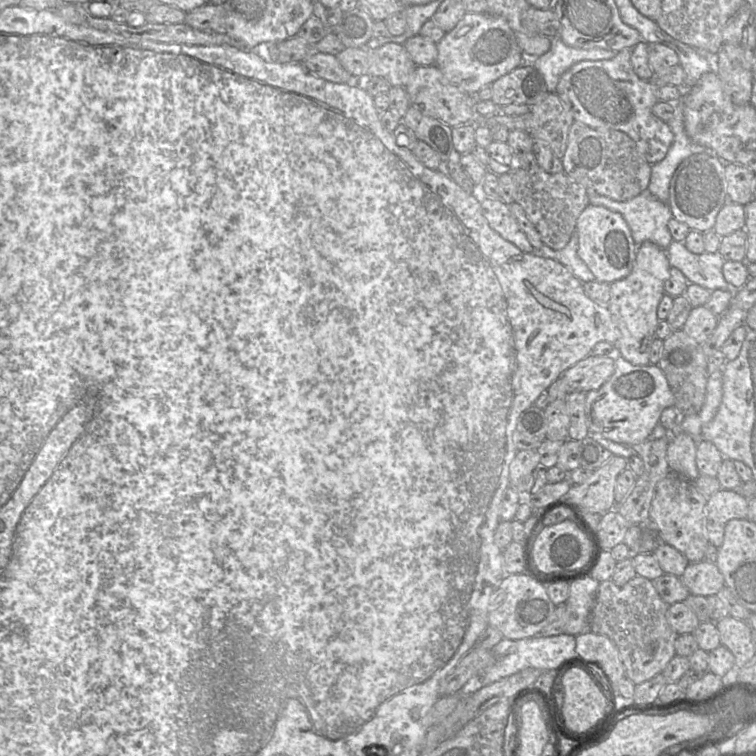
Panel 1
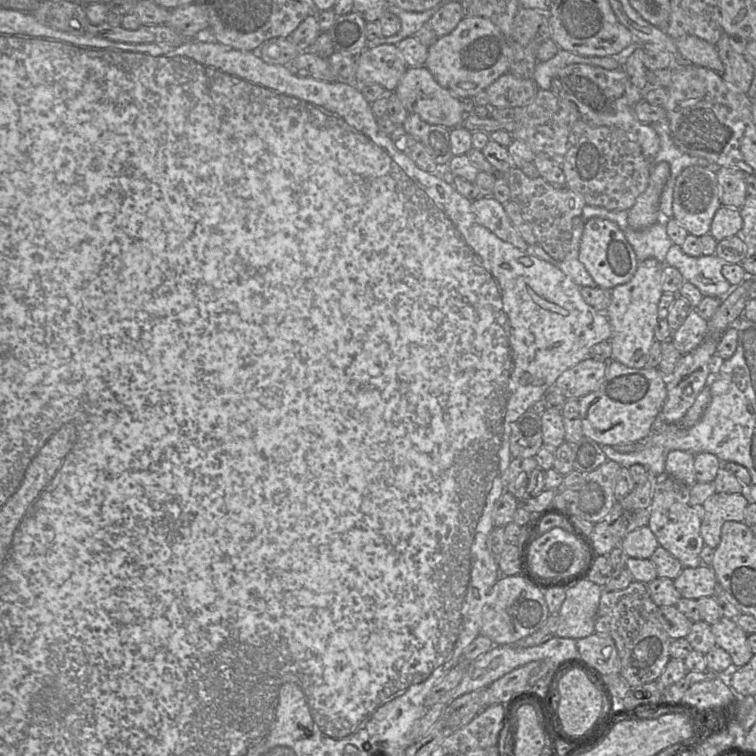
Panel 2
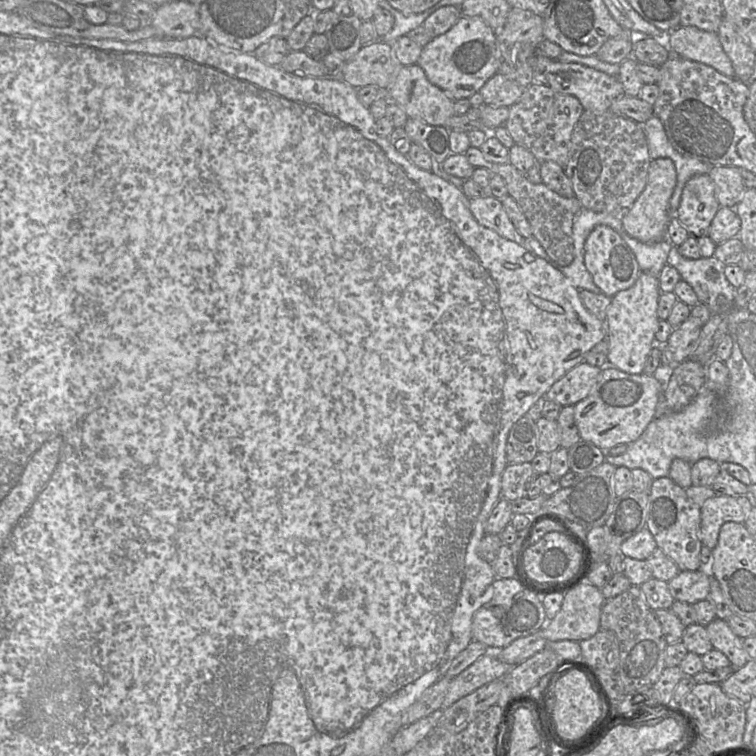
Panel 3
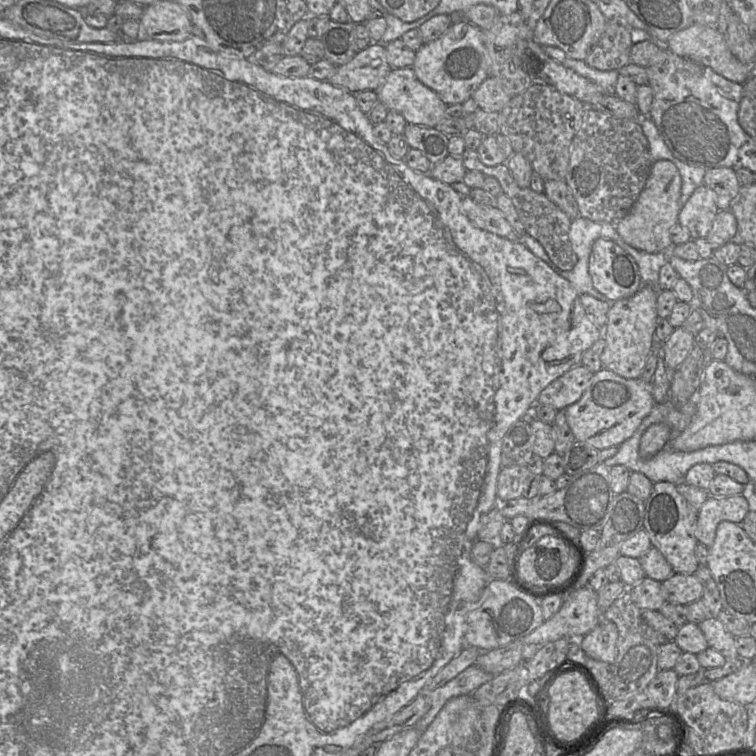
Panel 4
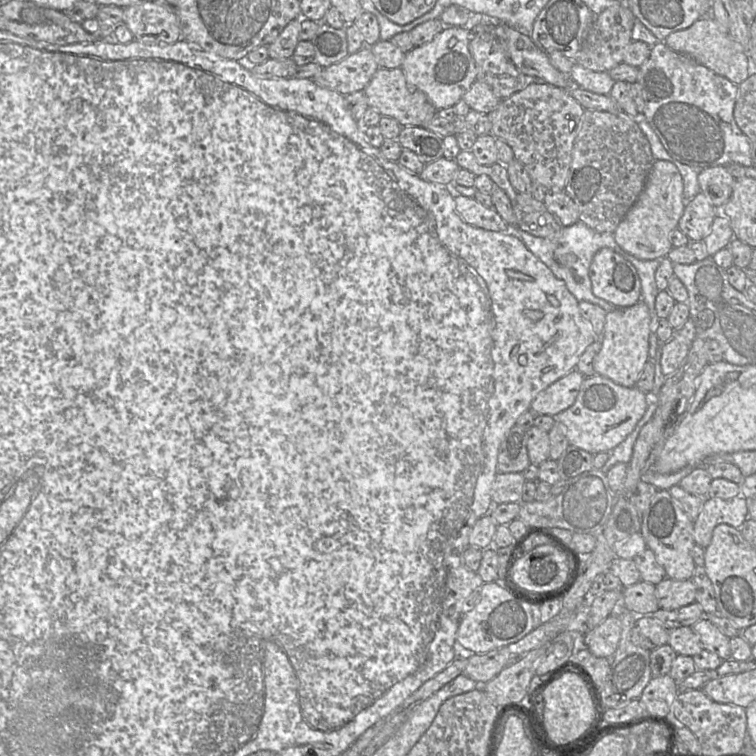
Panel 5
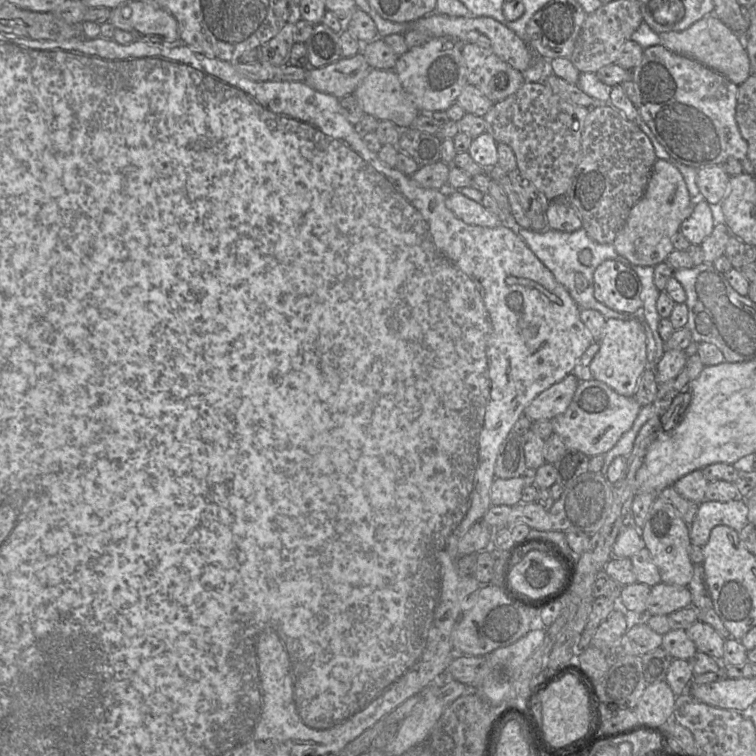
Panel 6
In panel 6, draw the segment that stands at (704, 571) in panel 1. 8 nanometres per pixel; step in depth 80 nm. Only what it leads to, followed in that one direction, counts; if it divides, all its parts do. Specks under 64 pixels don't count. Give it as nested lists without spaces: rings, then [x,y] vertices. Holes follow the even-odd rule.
[[[660,582],[650,589],[646,615],[669,615],[690,605],[692,605],[692,599],[688,586]]]

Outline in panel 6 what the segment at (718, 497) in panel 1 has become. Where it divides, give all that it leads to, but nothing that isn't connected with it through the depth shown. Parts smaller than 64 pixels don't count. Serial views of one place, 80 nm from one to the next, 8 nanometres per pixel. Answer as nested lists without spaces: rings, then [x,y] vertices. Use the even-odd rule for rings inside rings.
[[[744,498],[728,502],[704,500],[699,504],[694,520],[689,526],[691,544],[704,547],[715,526],[726,525],[739,532],[747,523],[748,508]]]

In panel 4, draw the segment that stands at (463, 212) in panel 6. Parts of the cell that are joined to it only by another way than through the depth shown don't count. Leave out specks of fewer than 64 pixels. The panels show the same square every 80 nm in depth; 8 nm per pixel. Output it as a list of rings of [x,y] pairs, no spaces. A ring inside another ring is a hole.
[[[463,197],[462,210],[477,228],[508,240],[518,240],[519,235],[496,206],[480,204],[470,197]]]

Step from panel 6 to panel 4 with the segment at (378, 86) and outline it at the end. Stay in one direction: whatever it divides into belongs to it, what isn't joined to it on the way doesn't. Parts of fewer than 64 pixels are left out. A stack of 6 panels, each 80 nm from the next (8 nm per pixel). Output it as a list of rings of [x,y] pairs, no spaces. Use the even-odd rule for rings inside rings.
[[[412,67],[392,69],[376,93],[378,101],[400,113],[408,124],[434,127],[446,117],[448,105],[418,80]]]

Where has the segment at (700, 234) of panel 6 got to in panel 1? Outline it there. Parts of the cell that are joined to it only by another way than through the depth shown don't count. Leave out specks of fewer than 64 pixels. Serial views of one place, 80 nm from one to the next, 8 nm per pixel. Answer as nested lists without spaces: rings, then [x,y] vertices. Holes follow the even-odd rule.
[[[696,153],[685,158],[675,170],[669,186],[668,205],[673,217],[691,230],[705,232],[713,229],[716,216],[728,201],[725,164],[718,156]]]

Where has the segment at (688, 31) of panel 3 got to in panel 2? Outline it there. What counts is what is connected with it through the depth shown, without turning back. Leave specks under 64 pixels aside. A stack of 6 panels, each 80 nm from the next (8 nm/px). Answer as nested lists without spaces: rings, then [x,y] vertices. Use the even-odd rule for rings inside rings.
[[[694,35],[674,39],[680,56],[690,63],[714,70],[722,75],[724,65],[715,45]]]

